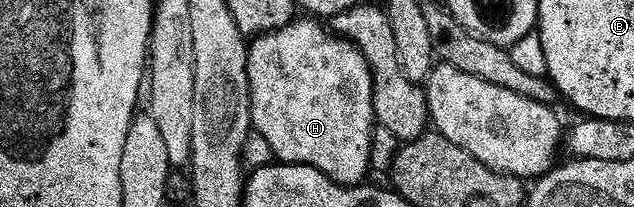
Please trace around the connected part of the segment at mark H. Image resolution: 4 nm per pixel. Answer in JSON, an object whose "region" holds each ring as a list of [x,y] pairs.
{"region":[[[305,17],[305,20],[297,19],[287,24],[283,29],[273,31],[269,35],[258,35],[248,44],[249,60],[247,61],[247,77],[249,78],[249,96],[253,104],[253,129],[256,134],[264,137],[271,144],[274,160],[282,163],[304,163],[307,167],[319,169],[331,181],[341,183],[345,187],[355,187],[366,182],[365,174],[371,171],[371,160],[373,157],[373,132],[376,130],[377,122],[374,115],[374,87],[373,74],[366,58],[353,43],[348,39],[325,31],[324,24],[318,20]]]}

